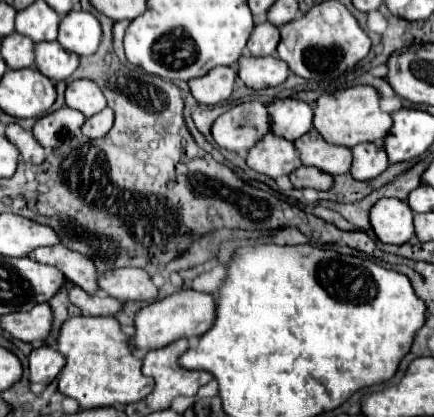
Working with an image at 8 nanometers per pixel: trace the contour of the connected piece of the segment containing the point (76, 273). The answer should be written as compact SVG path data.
M53 245L53 247L35 249L31 253L31 257L39 263L57 267L61 273L65 273L65 277L71 283L85 289L87 293L97 293L99 291L97 269L95 269L93 261L87 255L71 251L65 245Z

